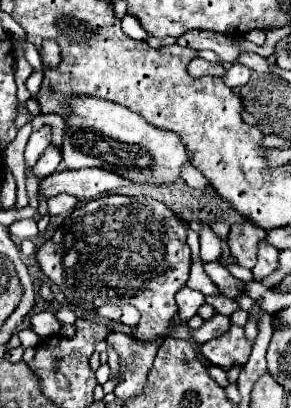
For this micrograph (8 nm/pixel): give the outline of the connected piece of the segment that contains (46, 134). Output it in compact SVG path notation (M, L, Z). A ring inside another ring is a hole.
M44 125L40 131L34 131L28 139L28 145L26 145L26 151L24 151L24 159L26 159L26 165L34 167L40 159L40 155L52 145L52 129L48 125Z

